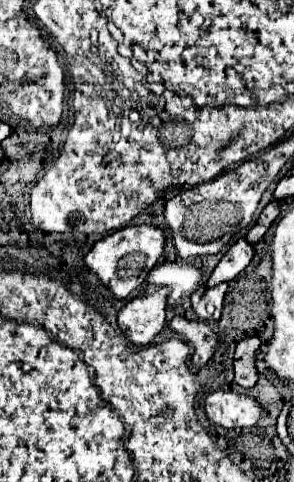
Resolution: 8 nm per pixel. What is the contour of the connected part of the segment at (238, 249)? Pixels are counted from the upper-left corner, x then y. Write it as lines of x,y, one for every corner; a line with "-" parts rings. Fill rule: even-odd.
244,238
234,242
230,246
230,250
222,256
218,266
214,268
212,276
206,282
206,288
212,288
220,282
230,282
234,276
238,276
250,264
252,256
254,256
254,248

